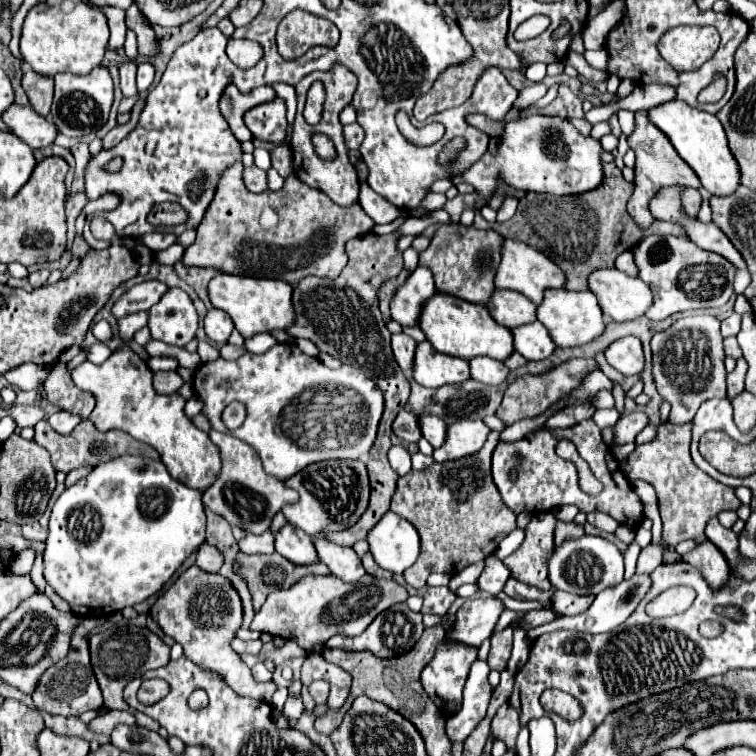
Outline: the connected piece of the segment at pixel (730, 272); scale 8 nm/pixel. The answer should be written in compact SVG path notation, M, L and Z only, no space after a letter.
M650 235L634 247L634 257L636 265L640 267L640 279L646 281L654 293L654 305L646 313L646 317L652 321L662 321L688 309L722 307L732 295L736 267L722 255L704 251L692 241L674 235Z

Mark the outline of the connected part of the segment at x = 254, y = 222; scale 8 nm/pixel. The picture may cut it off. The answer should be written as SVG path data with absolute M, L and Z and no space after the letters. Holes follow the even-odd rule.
M236 163L228 171L222 173L214 201L210 203L200 227L196 241L186 247L182 263L186 267L212 267L216 271L224 271L230 275L248 275L248 277L266 277L266 279L280 279L296 285L306 275L316 277L330 277L336 279L344 269L348 257L344 253L344 245L348 239L360 237L370 231L374 221L362 211L360 205L340 207L328 199L322 191L316 191L302 183L296 175L286 177L286 185L282 191L264 191L264 193L250 193L242 181L242 163ZM270 207L276 213L276 223L272 227L262 225L262 213Z

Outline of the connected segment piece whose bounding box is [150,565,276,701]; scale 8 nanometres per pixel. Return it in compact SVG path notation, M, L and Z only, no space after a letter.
M194 565L158 597L150 609L150 615L168 637L182 645L184 655L192 663L204 667L206 671L216 671L238 695L270 701L276 687L258 687L258 683L252 679L250 667L230 647L230 641L236 637L236 631L242 625L242 601L230 579L222 577L220 573L204 573Z

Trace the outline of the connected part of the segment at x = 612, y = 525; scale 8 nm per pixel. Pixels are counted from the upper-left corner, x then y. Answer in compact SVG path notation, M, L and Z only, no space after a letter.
M600 511L588 513L586 517L588 517L588 523L590 523L590 525L594 525L596 529L600 529L600 531L606 531L606 533L614 533L614 531L616 531L616 527L618 527L616 519L612 519L610 515L606 515L606 513L600 513Z

